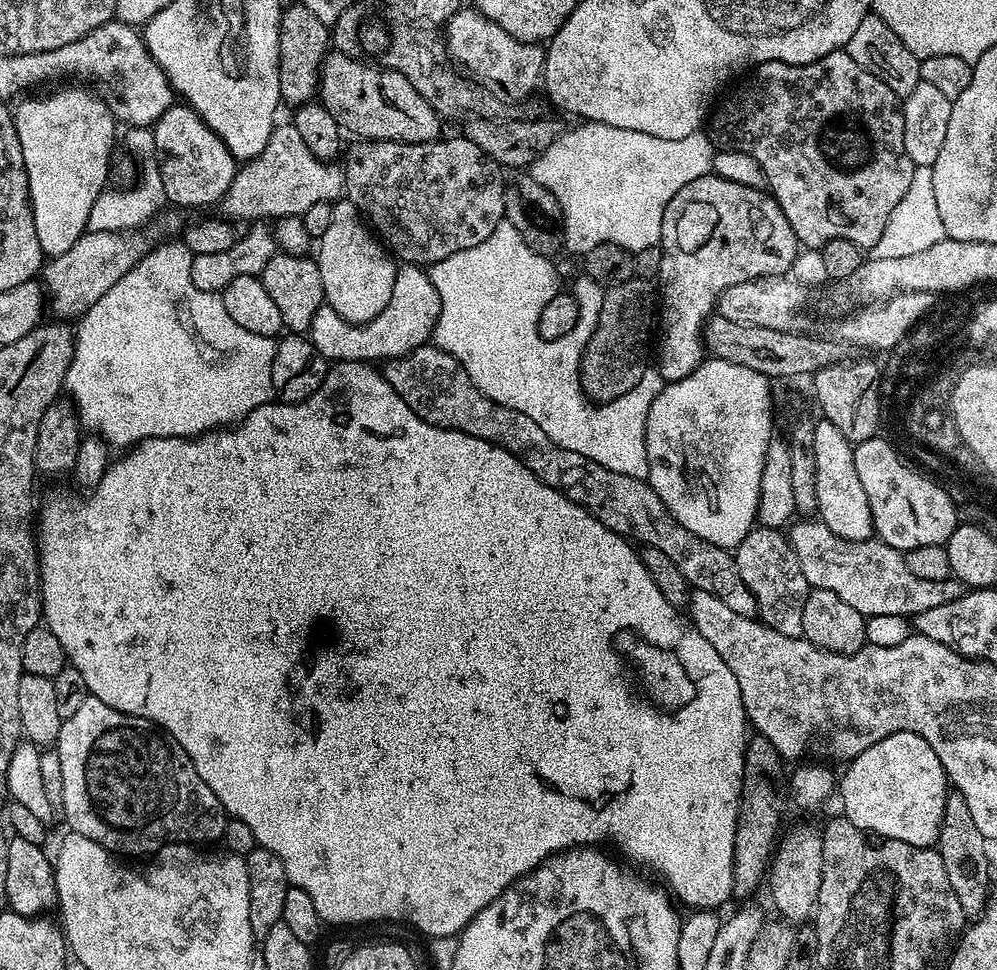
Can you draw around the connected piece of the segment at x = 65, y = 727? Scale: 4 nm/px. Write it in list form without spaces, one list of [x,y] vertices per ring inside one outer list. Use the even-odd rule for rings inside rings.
[[[90,694],[86,698],[86,702],[82,702],[82,707],[72,717],[62,721],[60,733],[54,745],[54,751],[58,754],[58,762],[62,762],[62,802],[64,803],[62,815],[68,819],[69,825],[67,827],[71,831],[98,842],[104,848],[107,848],[109,852],[113,854],[129,852],[132,855],[129,857],[140,858],[145,854],[154,854],[164,844],[212,846],[215,845],[212,844],[215,840],[216,843],[223,841],[224,831],[230,817],[225,812],[222,802],[218,802],[214,790],[210,790],[210,786],[206,786],[206,782],[202,782],[202,778],[198,778],[198,770],[194,766],[194,762],[186,754],[186,750],[182,750],[180,743],[177,740],[173,740],[167,732],[161,730],[151,720],[141,716],[131,716],[122,710],[114,710],[114,706],[106,706],[106,702],[102,702],[97,696]]]

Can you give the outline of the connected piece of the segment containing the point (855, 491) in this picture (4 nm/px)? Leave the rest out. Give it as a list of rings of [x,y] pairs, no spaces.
[[[823,418],[815,421],[814,434],[814,478],[818,486],[819,523],[826,525],[838,538],[847,540],[873,539],[872,515],[870,502],[866,502],[866,490],[862,490],[862,482],[854,470],[853,443],[846,439],[842,430]]]

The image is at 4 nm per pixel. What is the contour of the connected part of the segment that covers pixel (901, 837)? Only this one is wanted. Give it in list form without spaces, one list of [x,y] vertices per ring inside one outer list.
[[[895,732],[882,742],[874,742],[862,754],[847,761],[848,768],[838,780],[838,797],[844,803],[843,815],[848,817],[854,826],[873,836],[886,840],[906,842],[910,846],[931,848],[935,845],[942,826],[942,810],[946,806],[946,798],[950,791],[950,781],[944,772],[942,762],[938,762],[938,754],[930,750],[930,742],[913,732]]]

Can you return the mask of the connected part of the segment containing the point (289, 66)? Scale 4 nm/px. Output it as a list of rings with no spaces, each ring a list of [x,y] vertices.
[[[299,2],[285,7],[280,13],[278,38],[278,82],[280,98],[285,105],[307,104],[317,95],[318,77],[324,57],[330,51],[330,28],[322,23],[311,10]]]

